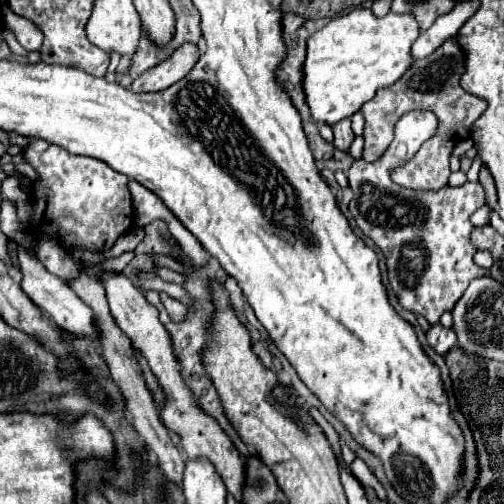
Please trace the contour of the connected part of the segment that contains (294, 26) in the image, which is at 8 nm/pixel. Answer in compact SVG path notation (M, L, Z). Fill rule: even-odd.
M287 13L287 17L281 19L281 27L283 27L283 33L295 33L301 25L303 25L303 17L295 15L295 13Z

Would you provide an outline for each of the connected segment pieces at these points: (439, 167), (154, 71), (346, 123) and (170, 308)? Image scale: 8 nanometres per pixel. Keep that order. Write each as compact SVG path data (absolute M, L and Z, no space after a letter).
M455 39L445 41L437 51L433 51L429 57L413 63L399 81L395 81L391 87L383 87L377 91L377 95L367 101L361 107L361 113L365 117L365 149L363 159L373 163L377 161L389 143L393 141L393 127L395 123L409 111L415 109L427 109L433 111L439 119L437 133L427 139L421 149L415 153L413 159L409 159L405 165L397 167L397 171L391 171L391 179L405 187L415 191L437 191L443 185L447 185L449 179L449 157L457 141L469 137L471 125L481 117L481 113L487 109L487 103L475 95L467 95L461 85L459 77L463 75L463 51L455 43Z
M183 43L179 49L173 51L163 63L147 69L139 77L133 79L131 91L145 93L145 91L163 91L183 79L199 61L199 47L195 43Z
M349 119L339 121L339 123L333 127L333 133L335 133L333 145L335 145L339 151L349 151L349 145L351 145L353 139L355 139L355 133L353 133L353 129L351 129L351 121L349 121Z
M160 292L160 299L170 318L174 322L180 322L186 319L188 309L185 305L175 299L172 299L166 293Z

